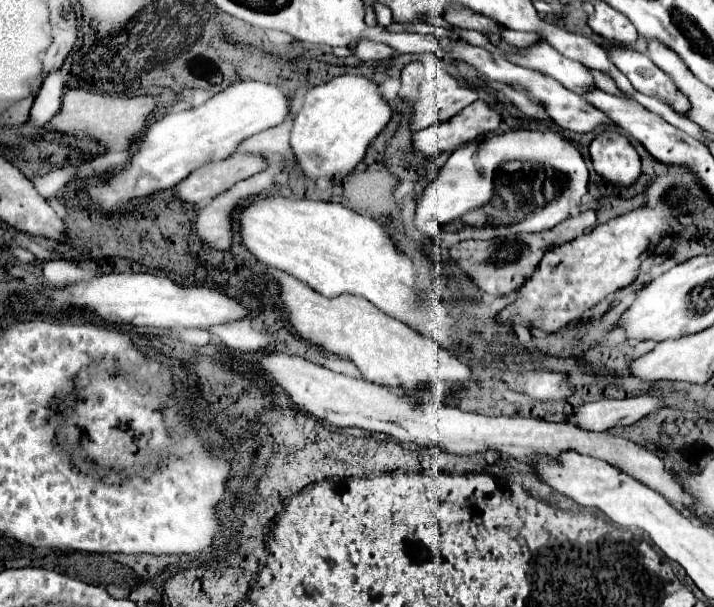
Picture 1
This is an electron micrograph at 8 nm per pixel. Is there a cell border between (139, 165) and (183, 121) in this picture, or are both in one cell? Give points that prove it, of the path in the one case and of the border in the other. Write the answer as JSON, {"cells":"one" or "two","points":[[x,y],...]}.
{"cells":"one","points":[[165,143]]}

